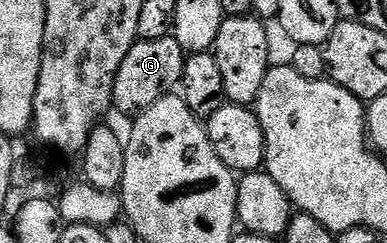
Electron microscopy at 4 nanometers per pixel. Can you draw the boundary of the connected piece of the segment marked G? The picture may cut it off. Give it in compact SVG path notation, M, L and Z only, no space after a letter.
M166 35L154 41L135 40L131 51L127 51L127 59L119 67L112 81L113 98L111 105L121 113L136 115L147 107L154 105L158 99L166 96L169 89L178 84L181 72L184 70L186 54L171 35Z

